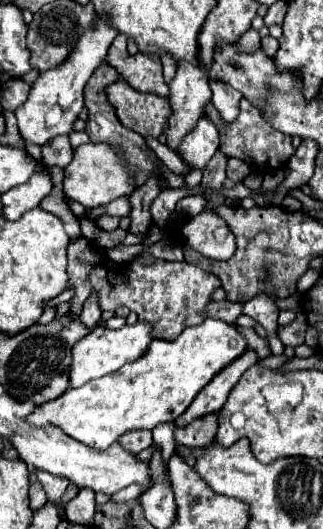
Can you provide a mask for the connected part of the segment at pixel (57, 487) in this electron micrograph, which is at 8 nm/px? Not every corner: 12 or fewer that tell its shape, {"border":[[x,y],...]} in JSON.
{"border":[[37,470],[37,480],[43,484],[47,498],[61,502],[67,478],[55,478]]}

